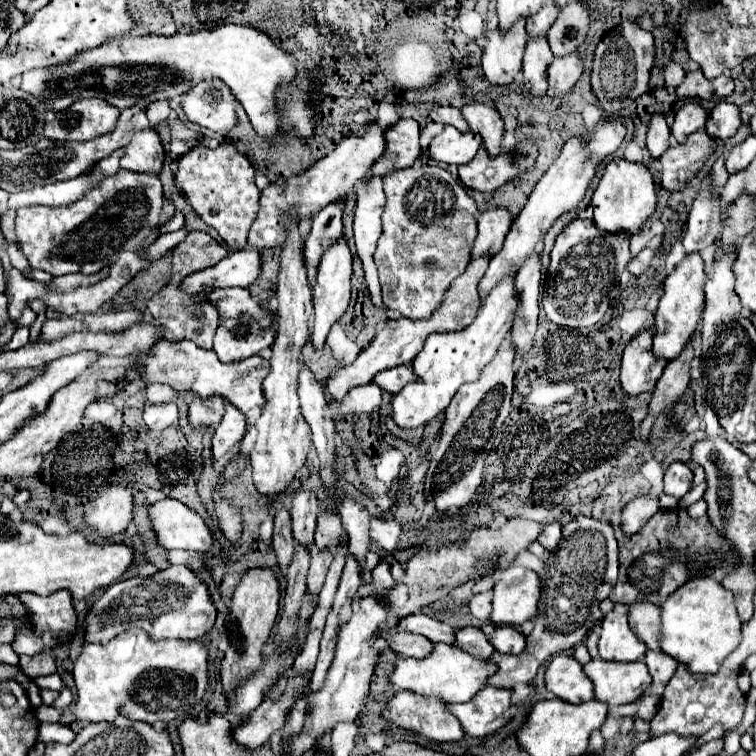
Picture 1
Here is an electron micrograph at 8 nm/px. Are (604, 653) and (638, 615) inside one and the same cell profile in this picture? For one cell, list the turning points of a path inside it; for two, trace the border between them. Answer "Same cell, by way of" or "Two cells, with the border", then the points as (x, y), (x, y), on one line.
Two cells, with the border (629, 606), (629, 627), (639, 638), (639, 641), (642, 641), (647, 646), (648, 650)

